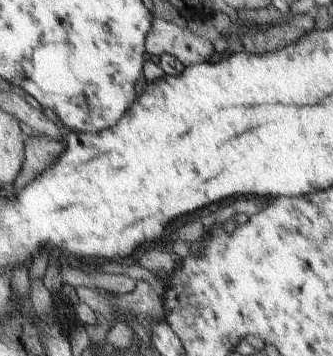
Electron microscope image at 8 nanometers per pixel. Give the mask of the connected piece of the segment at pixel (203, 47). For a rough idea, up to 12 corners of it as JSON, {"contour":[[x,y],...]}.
{"contour":[[161,16],[147,36],[147,53],[203,63],[215,47]]}

